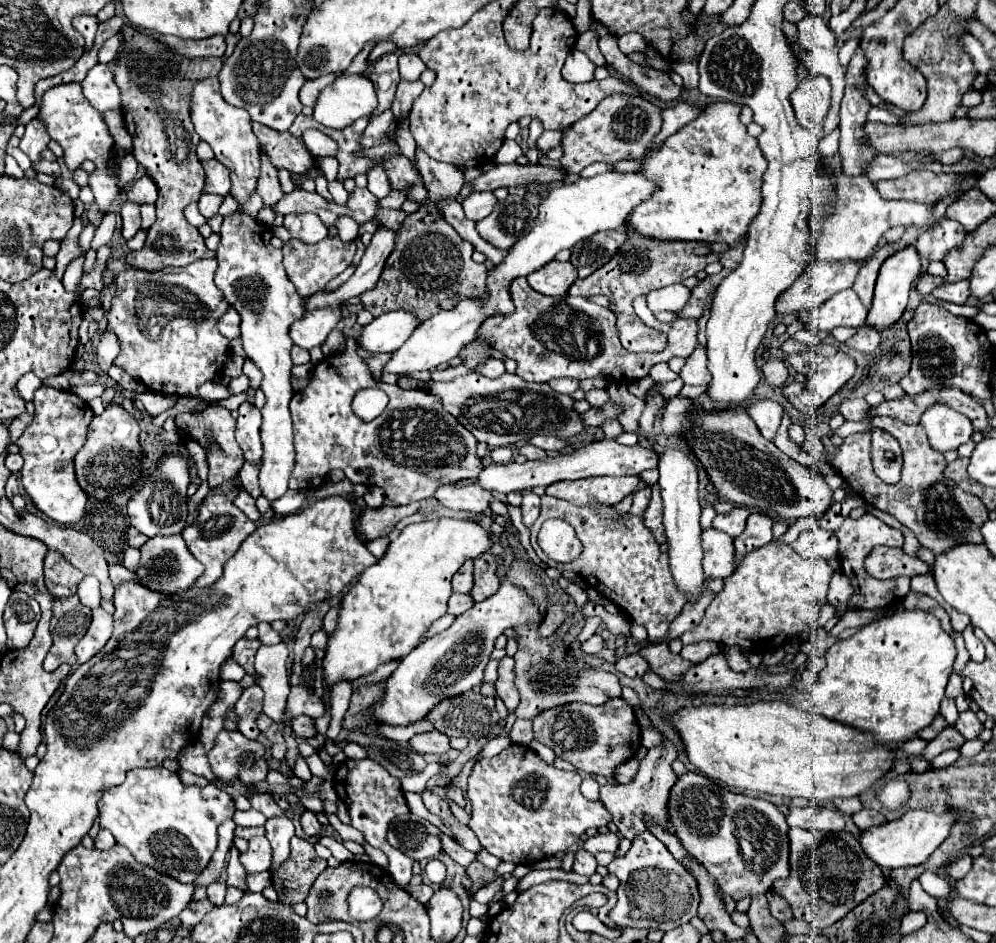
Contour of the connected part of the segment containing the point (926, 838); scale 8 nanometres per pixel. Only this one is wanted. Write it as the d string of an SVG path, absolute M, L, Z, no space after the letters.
M909 809L897 821L889 821L889 823L877 825L877 827L863 829L859 833L857 841L861 843L865 855L885 871L891 871L891 869L897 869L897 867L921 865L947 839L953 821L955 821L953 813L935 815L935 813L929 813L929 811L923 811L923 809Z

